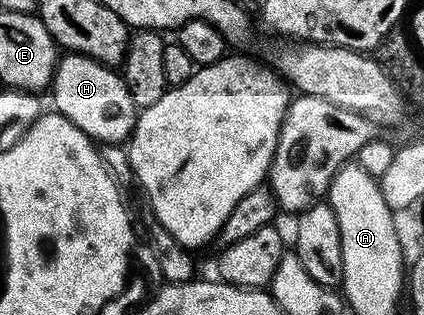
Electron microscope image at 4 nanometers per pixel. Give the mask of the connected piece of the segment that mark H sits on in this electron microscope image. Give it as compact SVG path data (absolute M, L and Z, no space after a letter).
M65 53L56 63L50 95L55 113L66 116L83 134L97 143L124 144L136 127L138 107L126 88L123 77L115 69L103 66L83 54Z

